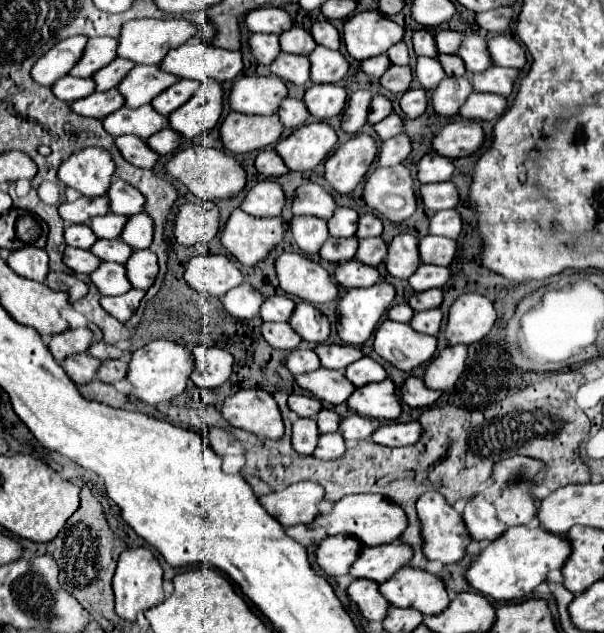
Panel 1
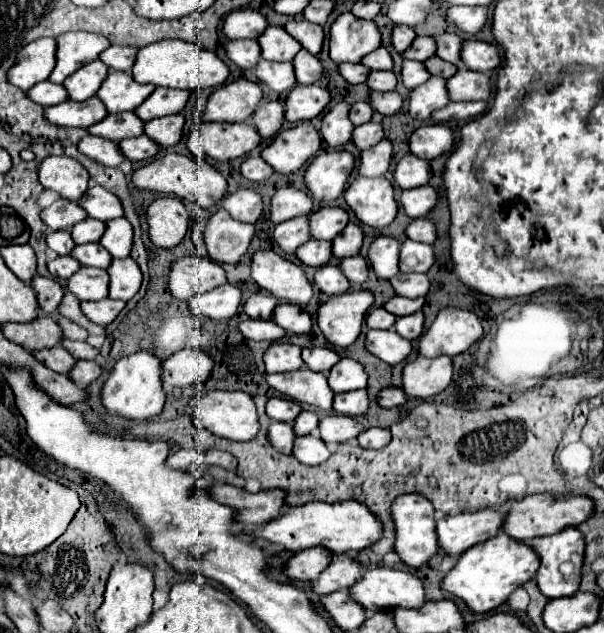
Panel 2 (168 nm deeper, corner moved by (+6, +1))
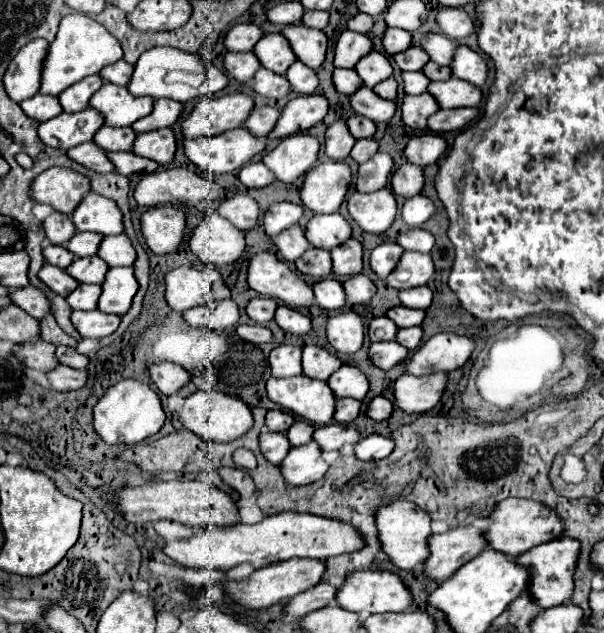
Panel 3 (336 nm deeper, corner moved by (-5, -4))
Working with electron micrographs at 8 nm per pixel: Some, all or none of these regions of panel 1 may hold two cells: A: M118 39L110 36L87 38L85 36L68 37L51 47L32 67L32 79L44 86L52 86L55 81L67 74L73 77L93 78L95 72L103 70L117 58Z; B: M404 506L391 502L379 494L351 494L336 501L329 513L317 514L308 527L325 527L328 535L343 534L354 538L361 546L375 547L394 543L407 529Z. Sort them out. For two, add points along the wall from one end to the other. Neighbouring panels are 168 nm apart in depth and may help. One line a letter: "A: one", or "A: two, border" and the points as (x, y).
A: two, border (88, 38), (82, 55), (70, 69), (70, 73)
B: one

